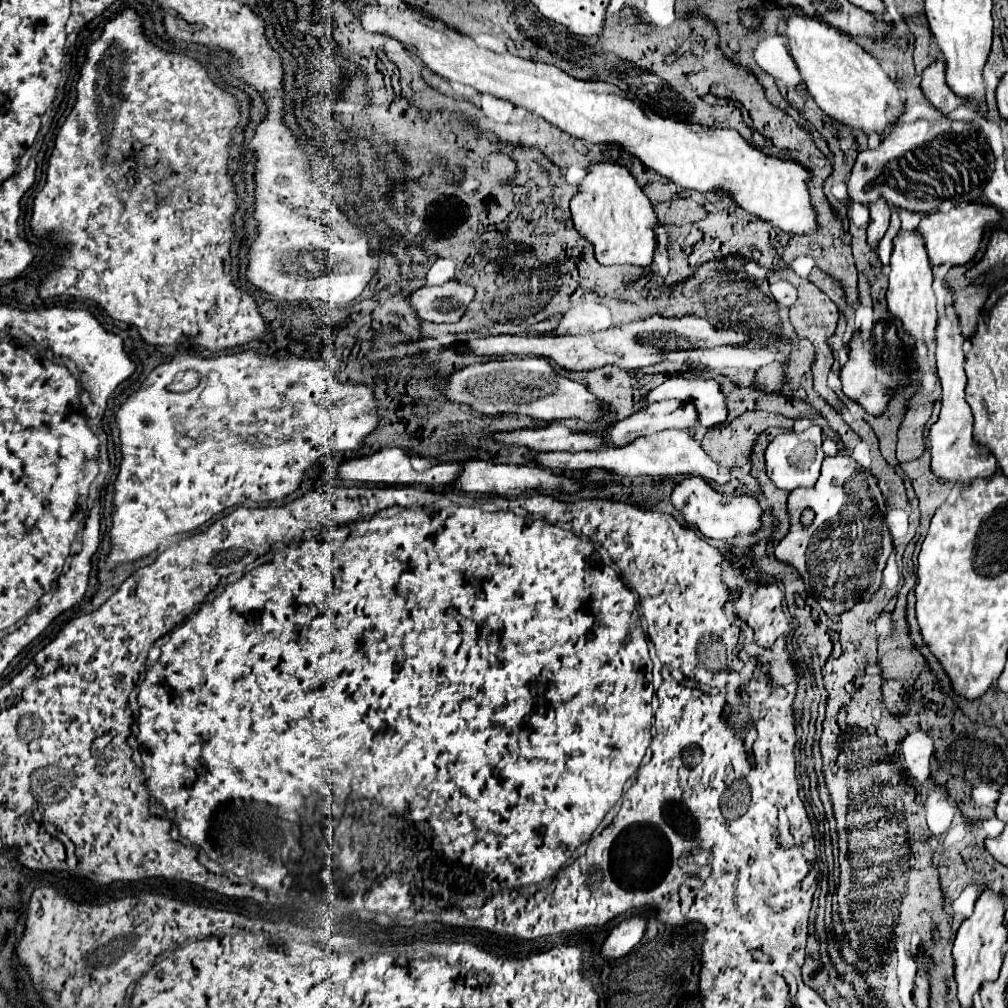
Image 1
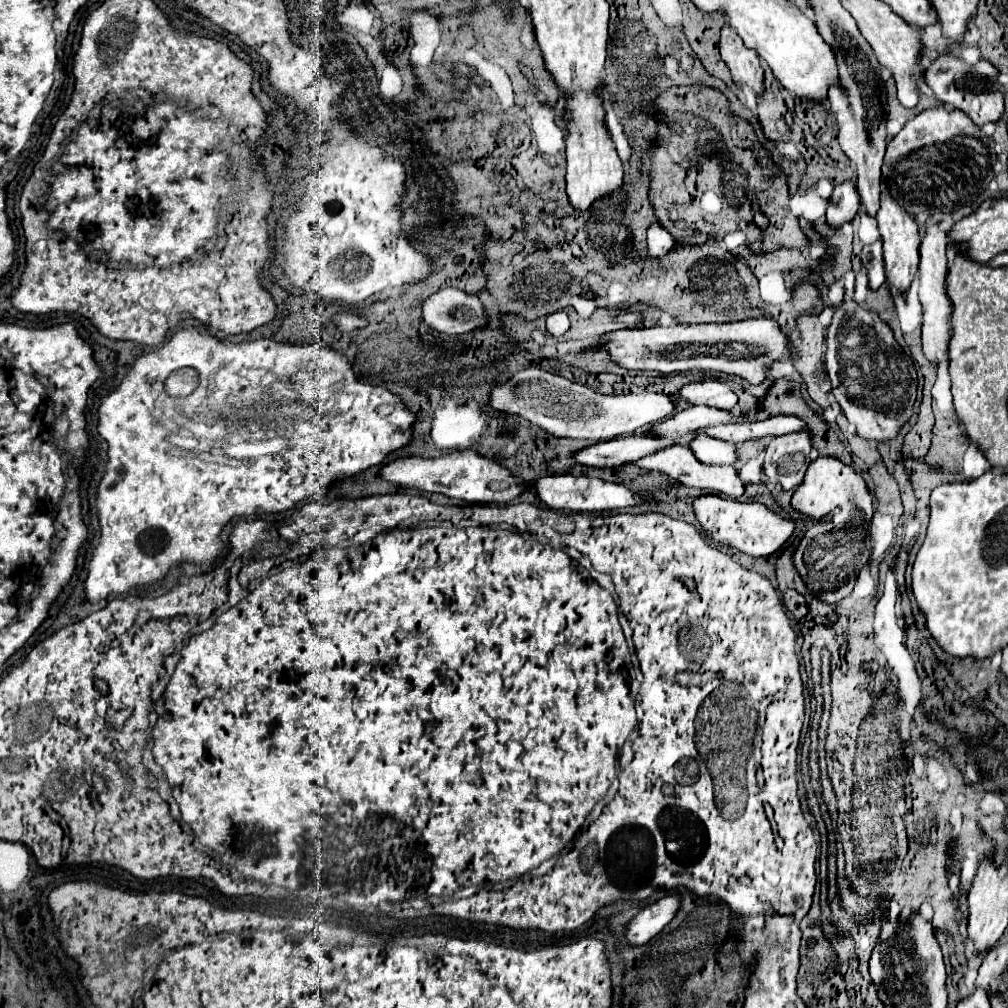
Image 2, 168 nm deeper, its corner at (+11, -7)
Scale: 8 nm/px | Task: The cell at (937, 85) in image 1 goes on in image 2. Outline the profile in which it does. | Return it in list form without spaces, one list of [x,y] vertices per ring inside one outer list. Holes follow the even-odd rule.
[[[944,54],[930,62],[924,78],[944,106],[966,112],[978,126],[982,126],[986,122],[1000,120],[1000,116],[1004,114],[1004,92],[1000,92],[998,74],[1000,70],[988,60],[978,60],[974,66],[970,66],[954,54]]]

